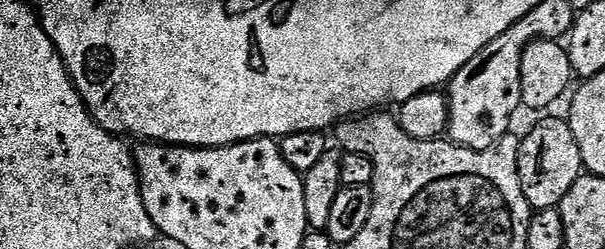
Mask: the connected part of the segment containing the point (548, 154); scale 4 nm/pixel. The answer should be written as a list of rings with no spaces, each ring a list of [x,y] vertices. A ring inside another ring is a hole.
[[[567,118],[544,119],[537,127],[528,131],[528,136],[520,139],[518,149],[518,181],[533,212],[559,208],[562,197],[570,193],[570,185],[585,174],[582,153],[578,153],[578,141],[570,129]]]

